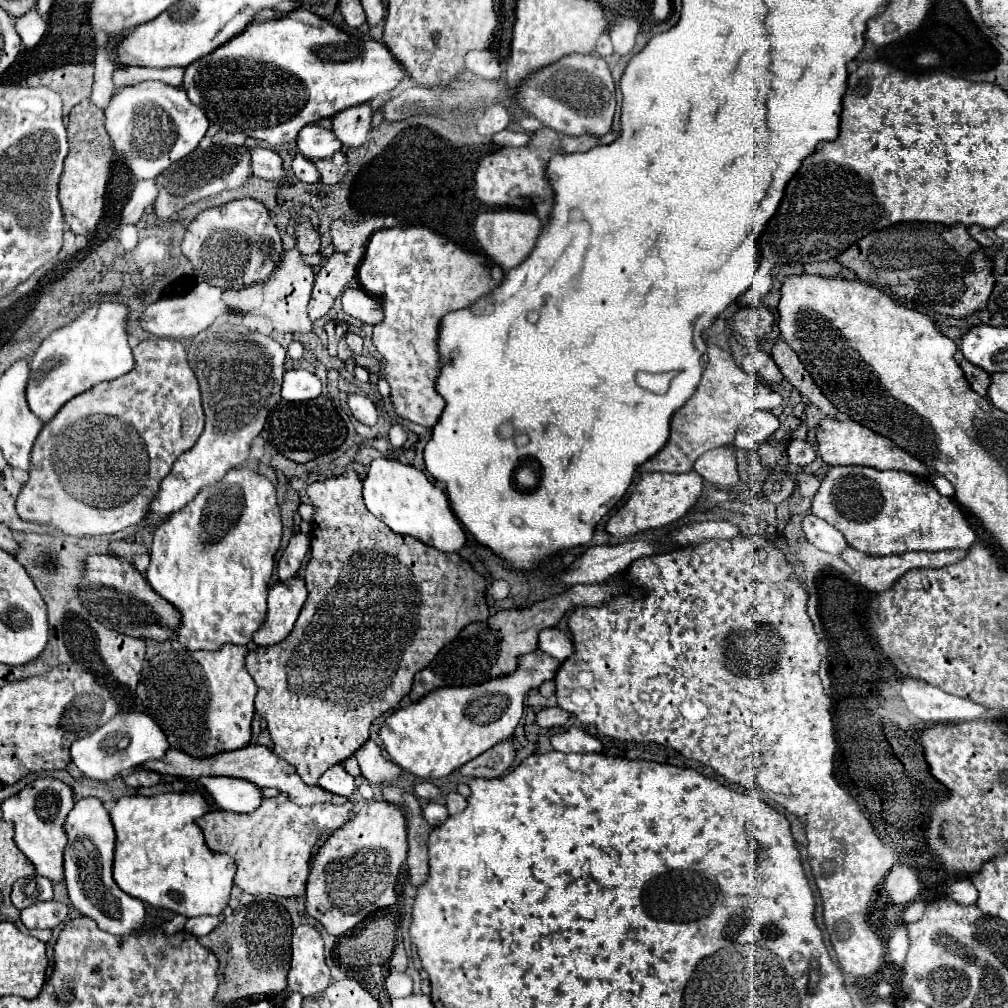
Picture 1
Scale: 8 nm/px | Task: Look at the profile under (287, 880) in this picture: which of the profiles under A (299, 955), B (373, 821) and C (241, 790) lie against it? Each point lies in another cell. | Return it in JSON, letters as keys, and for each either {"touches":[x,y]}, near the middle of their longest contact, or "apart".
{"A":"apart","B":{"touches":[308,875]},"C":{"touches":[242,812]}}

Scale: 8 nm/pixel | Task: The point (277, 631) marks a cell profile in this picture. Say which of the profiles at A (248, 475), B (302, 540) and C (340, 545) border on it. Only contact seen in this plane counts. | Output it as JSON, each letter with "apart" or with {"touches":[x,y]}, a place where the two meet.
{"A":{"touches":[266,611]},"B":{"touches":[288,579]},"C":{"touches":[295,620]}}

